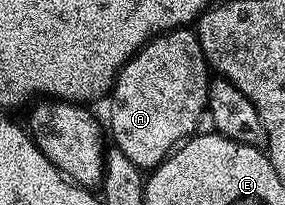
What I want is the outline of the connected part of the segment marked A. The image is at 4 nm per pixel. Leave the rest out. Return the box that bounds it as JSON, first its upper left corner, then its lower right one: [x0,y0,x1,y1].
[110,27,210,170]

